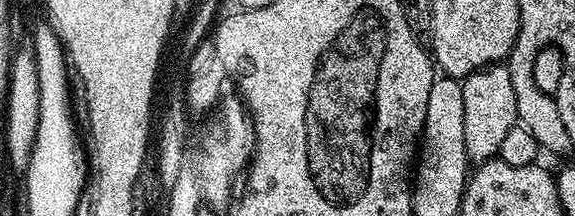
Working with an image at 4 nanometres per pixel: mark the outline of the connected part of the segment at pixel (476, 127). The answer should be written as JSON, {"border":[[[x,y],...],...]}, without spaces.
{"border":[[[491,64],[461,79],[461,83],[464,92],[464,148],[471,163],[481,164],[498,157],[500,143],[504,141],[508,128],[519,125],[510,67]]]}

